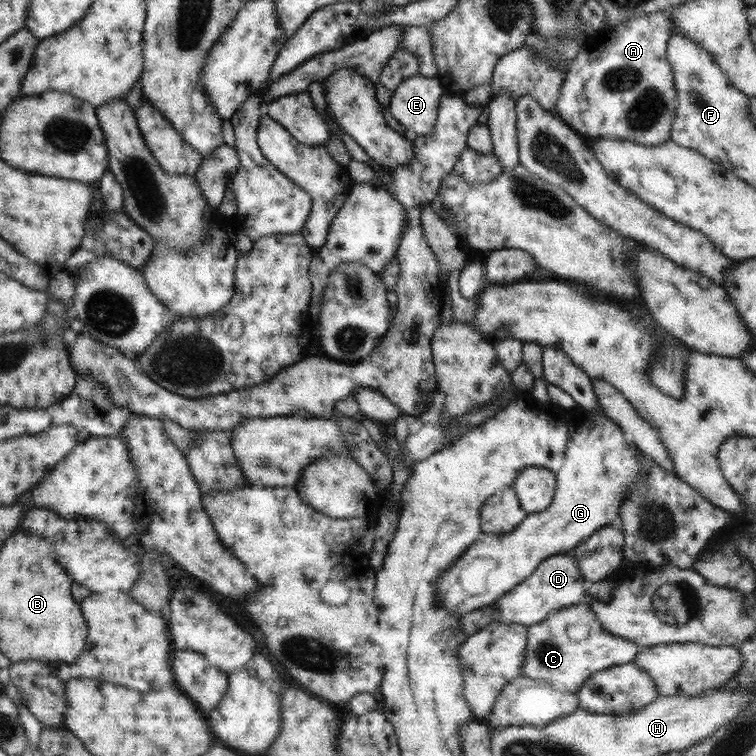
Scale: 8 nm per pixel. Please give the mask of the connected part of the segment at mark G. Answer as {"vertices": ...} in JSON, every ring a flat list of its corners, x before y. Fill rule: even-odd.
{"vertices":[[575,409,568,415,568,420,571,437,567,442,563,465,555,472,556,488,552,502,542,512,527,513,525,519,506,534,481,532,467,551,463,552,453,565,437,578,438,589,434,590,436,604,448,614,460,618,472,610,494,604,524,579,529,578,544,559,565,554,599,528,612,524,618,518,621,500,652,460,636,445,628,442,622,429,606,415]]}

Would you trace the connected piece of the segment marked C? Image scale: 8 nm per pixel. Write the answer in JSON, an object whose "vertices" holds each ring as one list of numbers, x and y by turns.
{"vertices":[[579,604,554,611,544,621,528,627,523,675,545,680,561,690,576,693,595,672,614,665,632,663,640,647,632,641,614,636,604,630,590,606]]}

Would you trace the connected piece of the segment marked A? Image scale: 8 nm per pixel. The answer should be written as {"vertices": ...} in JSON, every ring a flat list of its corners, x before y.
{"vertices":[[662,11,632,17,587,37,570,63,555,115,586,138,625,139,643,146,668,142,676,116,676,89,666,53,674,21]]}

